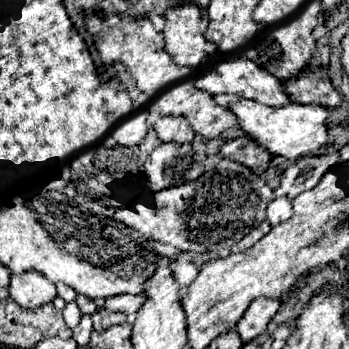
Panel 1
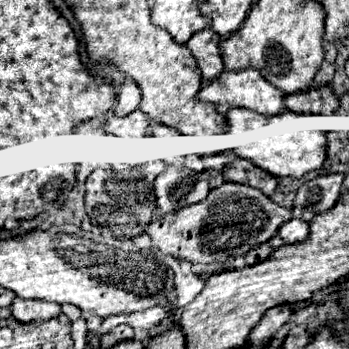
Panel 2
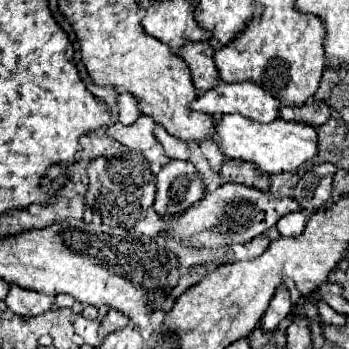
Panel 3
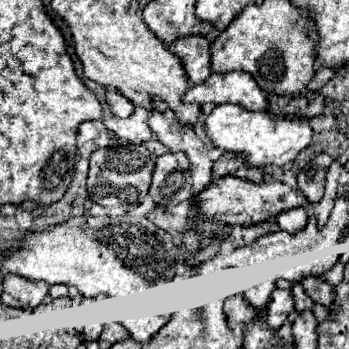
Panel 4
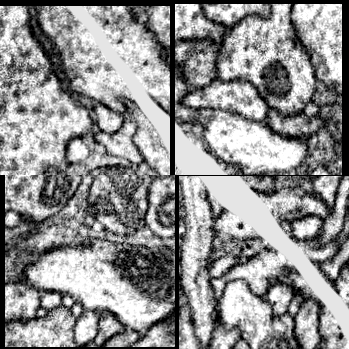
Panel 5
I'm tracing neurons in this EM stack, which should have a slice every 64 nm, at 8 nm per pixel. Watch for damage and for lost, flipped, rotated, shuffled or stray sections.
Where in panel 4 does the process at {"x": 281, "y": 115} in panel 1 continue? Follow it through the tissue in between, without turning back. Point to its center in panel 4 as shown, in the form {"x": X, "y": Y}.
{"x": 259, "y": 139}

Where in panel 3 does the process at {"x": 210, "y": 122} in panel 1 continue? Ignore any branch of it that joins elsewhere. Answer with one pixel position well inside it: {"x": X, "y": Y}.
{"x": 115, "y": 50}

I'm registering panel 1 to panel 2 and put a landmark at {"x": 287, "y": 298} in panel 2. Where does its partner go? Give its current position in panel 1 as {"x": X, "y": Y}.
{"x": 276, "y": 285}

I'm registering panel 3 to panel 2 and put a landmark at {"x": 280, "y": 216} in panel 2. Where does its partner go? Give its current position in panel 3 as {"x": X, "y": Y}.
{"x": 277, "y": 207}

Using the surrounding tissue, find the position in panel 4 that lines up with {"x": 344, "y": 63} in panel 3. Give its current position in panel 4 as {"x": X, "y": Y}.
{"x": 341, "y": 48}

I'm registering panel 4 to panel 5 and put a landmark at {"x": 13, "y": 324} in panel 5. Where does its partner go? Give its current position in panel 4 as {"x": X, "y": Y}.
{"x": 16, "y": 312}

